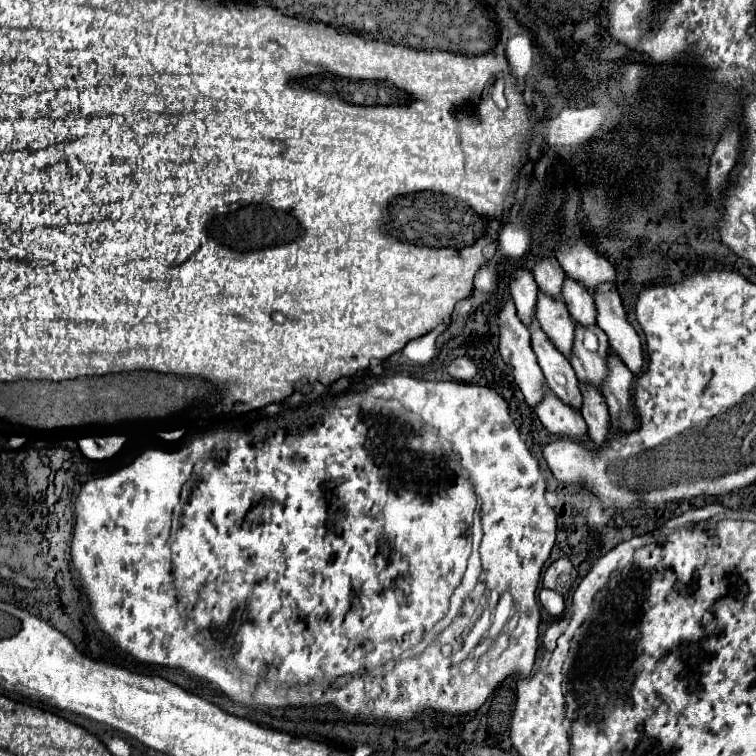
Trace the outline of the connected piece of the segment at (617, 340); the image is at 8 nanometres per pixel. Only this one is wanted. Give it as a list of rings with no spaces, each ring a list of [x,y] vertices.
[[[600,286],[600,290],[594,294],[594,300],[598,310],[598,326],[606,332],[610,348],[628,366],[632,374],[636,376],[642,374],[644,366],[642,340],[630,326],[618,292],[612,286]]]

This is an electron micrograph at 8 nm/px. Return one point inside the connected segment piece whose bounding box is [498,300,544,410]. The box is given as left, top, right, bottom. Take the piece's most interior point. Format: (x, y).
(515, 348)

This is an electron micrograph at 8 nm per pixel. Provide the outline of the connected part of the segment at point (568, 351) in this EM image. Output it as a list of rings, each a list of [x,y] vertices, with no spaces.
[[[540,292],[536,304],[536,320],[540,322],[546,336],[554,342],[556,350],[560,350],[564,358],[570,360],[574,344],[574,322],[570,320],[564,302],[556,302]]]

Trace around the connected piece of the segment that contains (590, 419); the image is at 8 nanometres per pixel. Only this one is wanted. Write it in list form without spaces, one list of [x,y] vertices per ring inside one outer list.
[[[580,384],[580,390],[584,394],[584,406],[580,412],[588,424],[588,438],[596,446],[602,446],[608,440],[608,432],[610,432],[608,406],[606,406],[602,394],[594,386]]]

